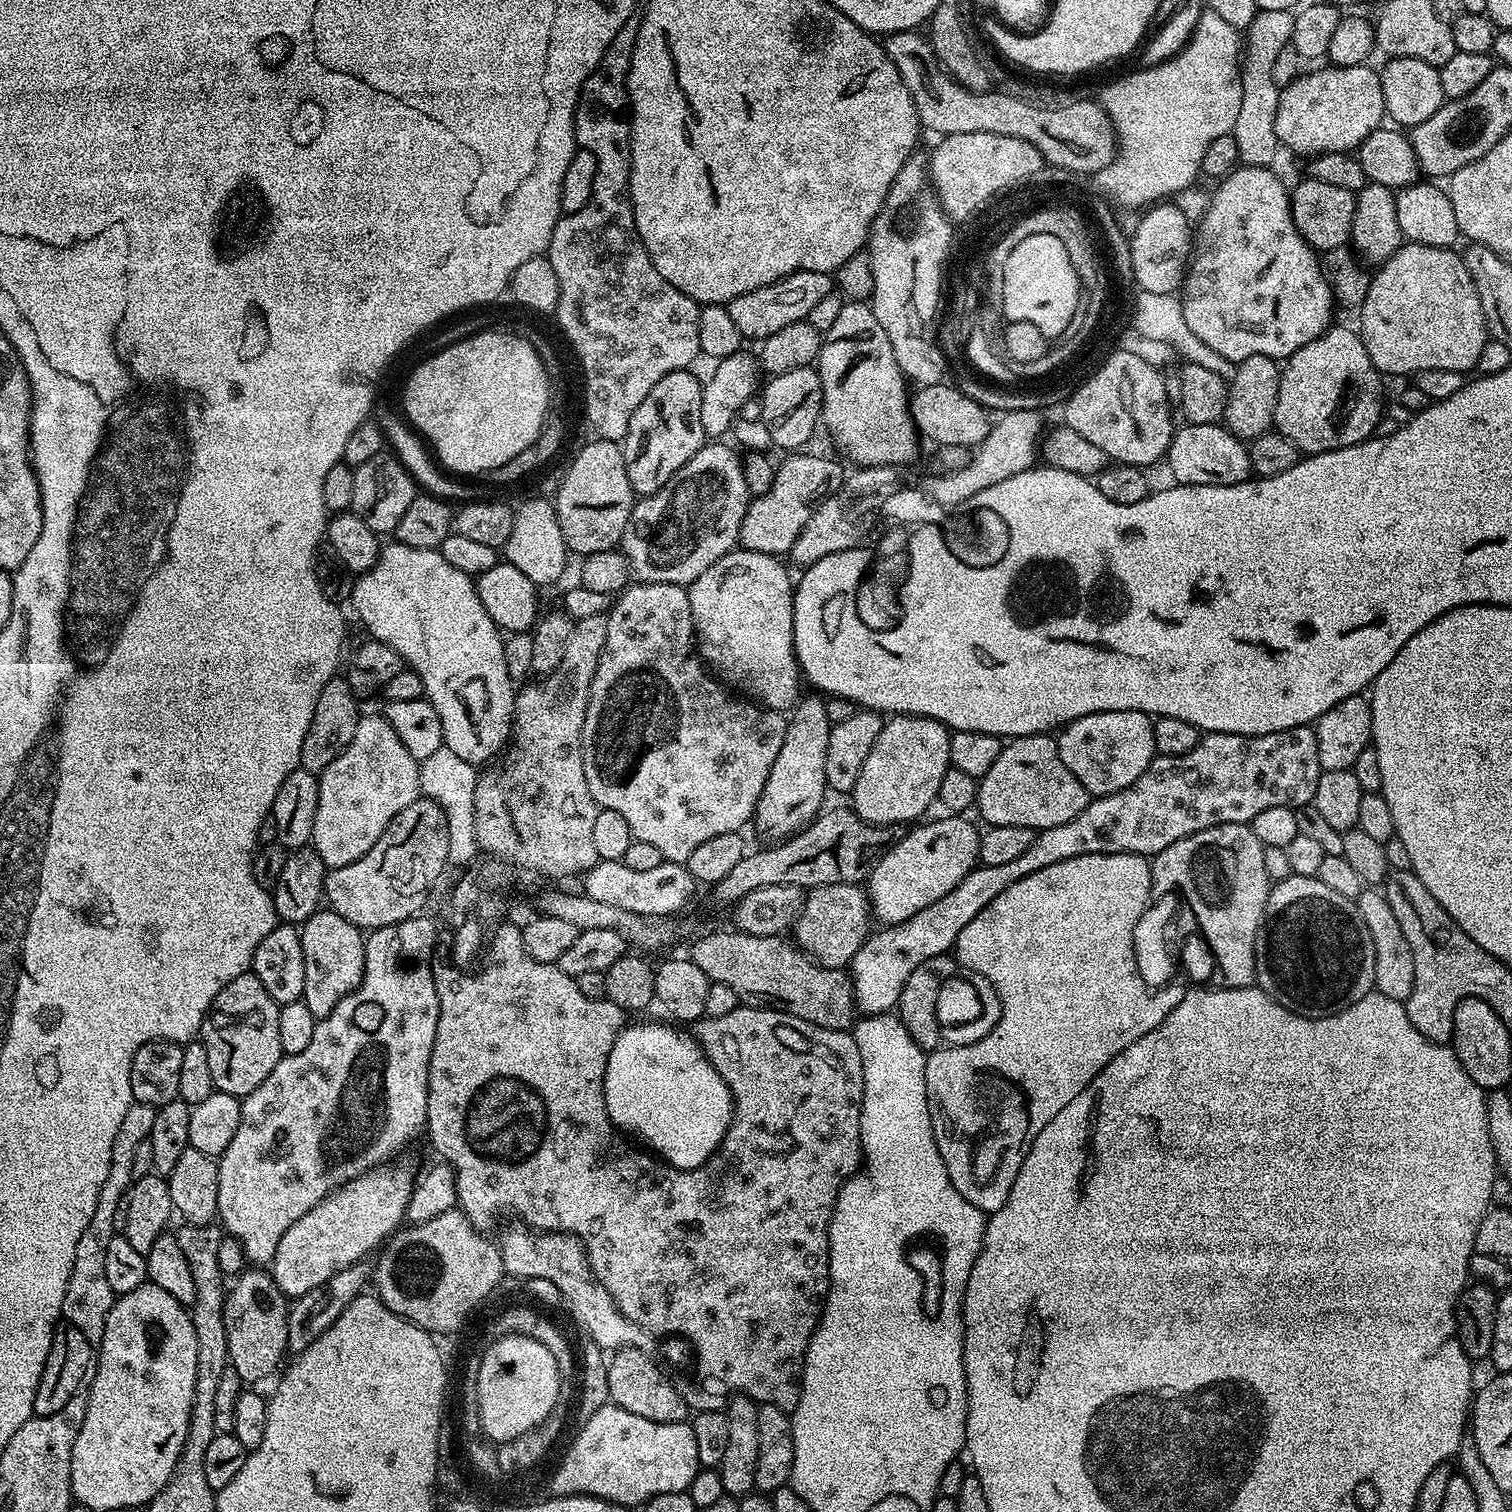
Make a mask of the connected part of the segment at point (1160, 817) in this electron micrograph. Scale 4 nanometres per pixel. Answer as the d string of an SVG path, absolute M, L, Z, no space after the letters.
M1308 726L1271 732L1265 736L1209 732L1201 735L1196 745L1180 756L1157 755L1148 765L1148 769L1130 786L1118 792L1109 792L1107 796L1089 799L1086 810L1082 810L1078 818L1062 826L1039 829L1033 835L1030 846L1026 846L1026 850L1022 850L1018 858L1014 858L1012 862L1006 862L1006 866L977 866L966 878L962 878L962 882L958 882L958 886L954 886L954 890L950 890L944 898L938 898L938 902L926 906L926 910L918 910L918 914L906 918L906 922L881 927L879 929L881 932L873 931L863 946L852 955L850 961L851 999L859 1011L861 1008L864 1016L882 1016L891 1013L897 1001L900 1000L906 978L921 964L927 964L936 956L945 955L955 945L958 934L962 932L962 926L966 926L970 918L974 918L1002 890L1006 890L1008 884L1018 882L1018 878L1024 878L1034 870L1042 870L1046 866L1054 866L1054 862L1062 862L1066 858L1076 858L1082 854L1137 852L1140 856L1152 858L1157 852L1166 850L1166 846L1190 834L1198 834L1207 828L1213 828L1219 824L1251 825L1252 819L1270 806L1297 809L1304 805L1311 805L1321 771L1316 733Z

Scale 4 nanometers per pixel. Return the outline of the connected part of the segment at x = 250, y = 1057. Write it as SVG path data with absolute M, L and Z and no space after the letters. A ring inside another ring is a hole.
M250 970L222 986L198 1033L210 1062L210 1078L215 1091L243 1098L266 1082L270 1070L278 1066L284 1055L282 1042L278 1042L279 1013L280 1005L270 998L266 986Z

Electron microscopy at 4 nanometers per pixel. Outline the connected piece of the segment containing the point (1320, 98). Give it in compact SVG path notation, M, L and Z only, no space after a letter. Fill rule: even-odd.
M1368 64L1358 66L1320 66L1317 72L1305 71L1296 77L1290 86L1280 90L1278 98L1278 114L1274 114L1274 130L1276 139L1292 152L1303 158L1321 156L1324 152L1351 153L1360 147L1365 138L1376 128L1385 123L1386 113L1382 98L1382 82L1380 73Z

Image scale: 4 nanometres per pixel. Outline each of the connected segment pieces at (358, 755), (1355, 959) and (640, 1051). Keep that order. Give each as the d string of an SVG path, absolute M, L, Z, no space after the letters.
M361 715L352 731L352 741L319 773L318 811L314 814L314 830L311 847L322 858L325 869L342 868L358 862L378 842L378 838L390 826L399 812L406 810L415 800L421 799L420 764L402 746L398 734L388 725L383 715Z
M1287 876L1285 880L1277 880L1271 885L1264 920L1260 924L1260 929L1256 935L1256 984L1267 996L1274 998L1286 1010L1294 1014L1303 1016L1329 1016L1338 1010L1346 1010L1346 1006L1354 1006L1358 998L1362 998L1367 992L1374 988L1374 942L1370 938L1370 930L1366 930L1366 922L1356 909L1356 902L1350 898L1342 898L1342 894L1337 894L1335 890L1330 890L1321 880L1314 876Z
M629 1023L620 1032L620 1037L614 1042L614 1046L608 1055L608 1065L606 1066L606 1074L604 1075L604 1101L606 1102L606 1110L611 1118L613 1125L617 1129L625 1128L628 1132L633 1132L640 1140L645 1140L649 1144L647 1147L659 1159L674 1165L676 1168L697 1168L702 1166L707 1160L713 1159L719 1153L720 1146L724 1142L724 1136L728 1133L728 1127L732 1124L732 1095L726 1086L726 1082L718 1074L718 1070L714 1070L712 1063L706 1058L706 1054L700 1049L695 1035L679 1032L671 1023L668 1024L632 1024Z

